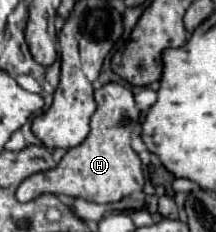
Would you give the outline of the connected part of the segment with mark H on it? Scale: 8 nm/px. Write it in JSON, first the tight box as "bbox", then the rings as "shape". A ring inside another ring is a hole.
{"bbox":[16,82,144,204],"shape":[[[110,82],[98,88],[94,96],[98,110],[92,116],[92,130],[88,138],[80,146],[70,148],[54,170],[38,172],[26,178],[16,192],[20,202],[30,202],[40,194],[56,194],[84,198],[96,204],[114,204],[144,188],[142,162],[140,156],[132,150],[132,134],[140,132],[142,126],[142,112],[134,102],[134,94],[126,86]]]}

